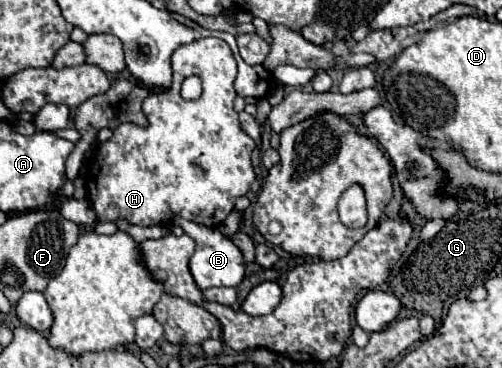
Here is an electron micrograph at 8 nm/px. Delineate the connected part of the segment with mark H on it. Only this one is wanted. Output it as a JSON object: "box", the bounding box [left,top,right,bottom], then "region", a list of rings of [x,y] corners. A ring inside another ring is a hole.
{"box":[87,38,255,228],"region":[[[199,38],[191,44],[179,46],[171,58],[171,64],[173,86],[169,90],[149,94],[143,102],[147,126],[137,126],[131,122],[119,124],[113,130],[113,136],[99,144],[99,152],[87,182],[89,200],[99,222],[117,222],[123,218],[135,226],[157,226],[171,222],[173,216],[181,216],[183,220],[199,222],[201,226],[219,228],[227,214],[235,208],[235,200],[245,194],[255,180],[251,164],[255,142],[241,128],[237,112],[233,110],[233,100],[237,96],[233,88],[237,64],[231,48],[219,38]],[[187,76],[201,78],[203,94],[199,100],[181,98],[181,82]]]}

